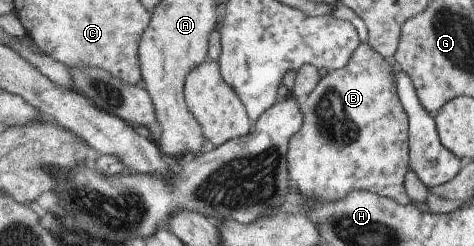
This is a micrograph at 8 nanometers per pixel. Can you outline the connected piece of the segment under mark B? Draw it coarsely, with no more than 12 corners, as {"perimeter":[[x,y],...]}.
{"perimeter":[[364,41],[300,100],[301,196],[410,203],[407,115]]}

